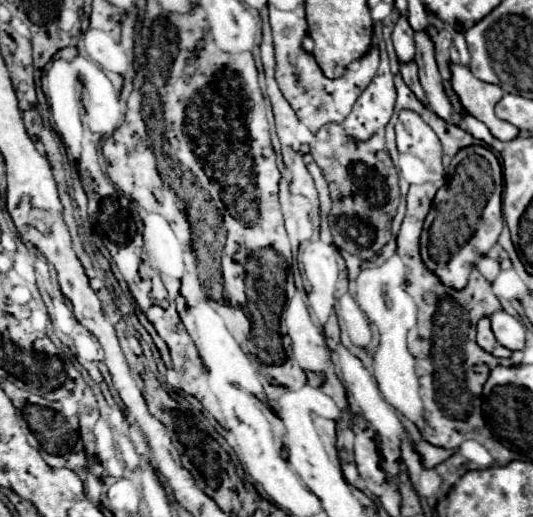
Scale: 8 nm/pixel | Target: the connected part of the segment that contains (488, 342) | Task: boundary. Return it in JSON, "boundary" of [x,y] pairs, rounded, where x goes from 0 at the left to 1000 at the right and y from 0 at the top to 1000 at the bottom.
{"boundary":[[[906,613],[906,617],[899,621],[899,629],[895,629],[895,667],[899,667],[902,675],[910,675],[914,683],[921,683],[925,671],[929,671],[929,663],[932,663],[932,660],[929,660],[929,652],[925,652],[917,617]]]}

